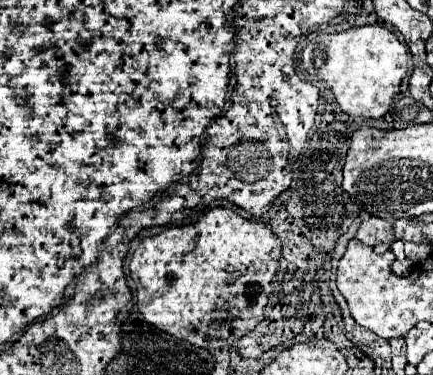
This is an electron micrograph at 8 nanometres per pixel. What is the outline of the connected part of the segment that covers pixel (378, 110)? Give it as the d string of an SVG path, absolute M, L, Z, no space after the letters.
M364 25L364 27L348 29L348 31L342 31L342 33L318 35L302 51L302 65L310 75L320 77L330 85L330 89L332 89L332 93L334 93L334 97L336 97L336 101L338 101L338 105L342 107L344 113L356 115L356 117L380 119L388 113L388 109L392 105L392 99L398 93L400 81L404 79L404 75L408 71L408 49L386 27Z

